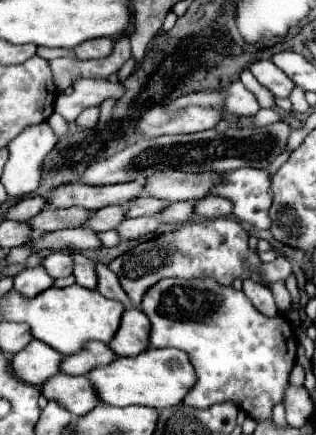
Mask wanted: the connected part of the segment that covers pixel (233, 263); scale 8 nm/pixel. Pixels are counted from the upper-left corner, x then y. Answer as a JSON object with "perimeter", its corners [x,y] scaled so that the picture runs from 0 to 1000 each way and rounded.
{"perimeter":[[[693,499],[680,508],[604,508],[604,517],[573,517],[573,526],[560,531],[535,531],[535,536],[516,536],[503,540],[497,549],[472,549],[459,559],[440,559],[427,572],[377,586],[370,595],[358,595],[345,605],[345,618],[377,637],[377,651],[389,660],[389,669],[415,683],[421,701],[434,706],[446,697],[446,683],[459,678],[459,669],[491,655],[497,646],[522,641],[522,637],[680,637],[699,655],[731,655],[750,637],[756,641],[775,641],[782,628],[775,628],[775,609],[769,600],[794,605],[794,609],[820,609],[820,591],[813,582],[801,582],[788,568],[782,568],[782,531],[737,503],[737,499]]]}

